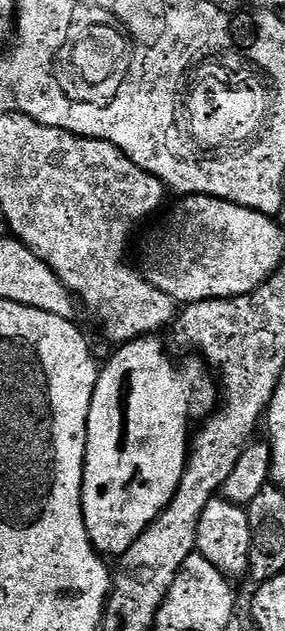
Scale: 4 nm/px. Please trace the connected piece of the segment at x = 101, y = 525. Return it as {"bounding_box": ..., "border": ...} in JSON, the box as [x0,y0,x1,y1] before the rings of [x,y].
{"bounding_box":[82,335,218,558],"border":[[[155,335],[142,336],[128,343],[119,345],[115,349],[116,353],[108,360],[108,365],[100,368],[100,377],[94,390],[94,398],[90,402],[90,418],[88,419],[88,441],[86,442],[86,454],[84,455],[84,485],[82,486],[82,514],[86,522],[86,530],[90,542],[96,551],[105,558],[119,558],[147,528],[153,524],[158,514],[172,501],[174,494],[178,490],[178,482],[182,482],[184,468],[188,464],[188,454],[190,451],[190,428],[188,432],[188,419],[192,412],[201,408],[204,414],[211,413],[218,404],[218,384],[215,379],[208,377],[209,369],[205,361],[200,358],[188,358],[185,364],[176,365],[170,357],[164,353],[164,344]]]}

